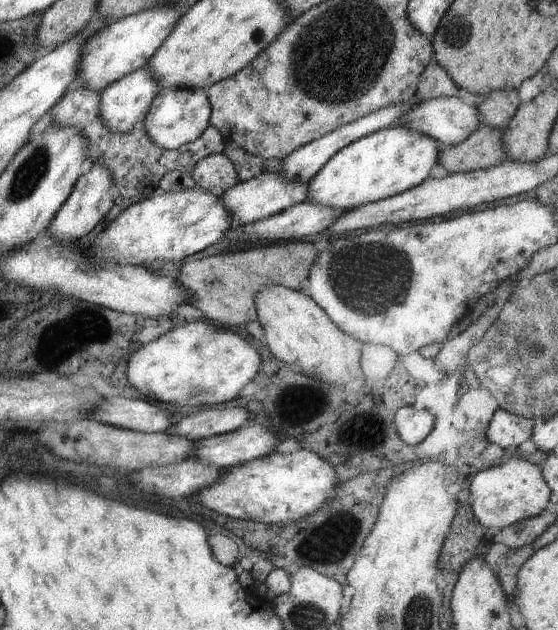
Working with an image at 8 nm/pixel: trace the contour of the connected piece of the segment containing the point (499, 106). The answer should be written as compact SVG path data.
M499 89L484 95L484 101L476 108L483 125L503 130L519 106L517 89Z

